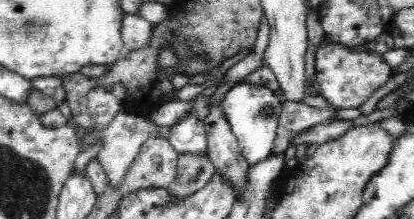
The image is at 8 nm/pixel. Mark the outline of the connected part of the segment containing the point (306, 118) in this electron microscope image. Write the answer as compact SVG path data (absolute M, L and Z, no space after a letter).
M285 101L282 104L281 113L277 122L277 131L274 138L271 155L287 154L289 151L289 138L311 128L317 124L327 123L327 120L335 114L335 107L329 105L323 110L311 108L307 104Z

